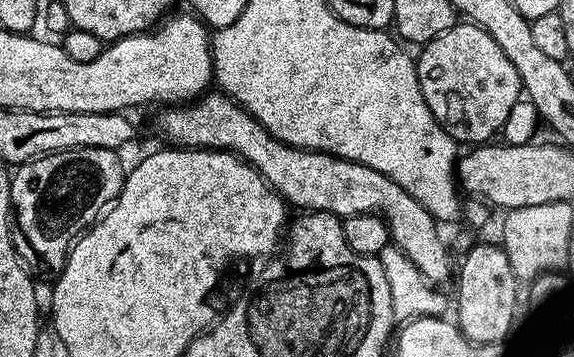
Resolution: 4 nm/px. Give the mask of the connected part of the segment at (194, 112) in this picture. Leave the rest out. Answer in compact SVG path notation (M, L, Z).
M204 93L198 99L182 105L171 105L166 108L163 115L163 135L172 139L174 146L179 149L206 149L208 151L231 151L234 155L245 160L257 173L263 175L265 182L275 190L292 208L303 207L304 212L328 211L331 215L346 217L348 215L382 215L383 222L387 225L387 234L390 242L417 269L427 278L432 285L443 285L447 277L450 278L449 265L451 257L447 247L439 236L440 224L429 212L423 208L401 185L394 183L385 173L377 173L377 169L369 169L369 165L361 165L357 161L338 159L328 151L312 151L305 147L291 147L280 139L275 139L262 125L247 112L244 107L234 103L229 96L222 93Z

